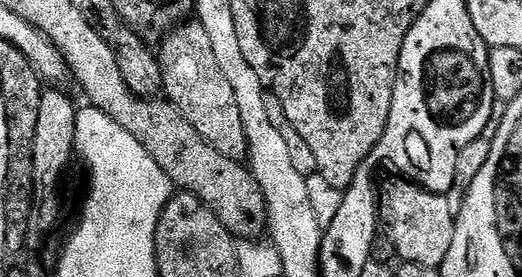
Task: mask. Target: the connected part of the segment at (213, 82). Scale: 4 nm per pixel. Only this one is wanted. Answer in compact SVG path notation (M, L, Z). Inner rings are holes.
M198 22L177 24L158 44L160 73L164 83L162 92L169 104L172 104L194 126L194 130L218 154L240 162L248 155L246 126L242 114L238 114L238 98L234 98L234 86L226 82L218 58L214 58L214 49L210 47L210 38Z

